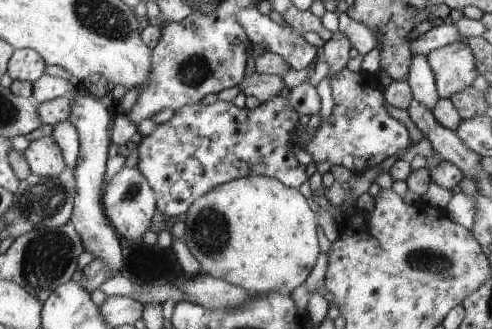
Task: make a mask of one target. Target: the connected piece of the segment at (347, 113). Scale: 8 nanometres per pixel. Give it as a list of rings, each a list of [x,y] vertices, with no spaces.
[[[343,68],[331,78],[333,112],[321,120],[313,140],[305,144],[305,152],[313,156],[315,164],[329,162],[343,165],[352,173],[361,173],[379,166],[391,156],[403,156],[412,143],[407,127],[389,116],[381,88],[369,88],[368,74]]]

